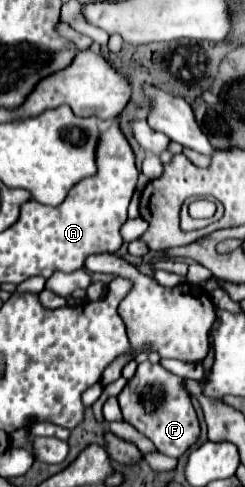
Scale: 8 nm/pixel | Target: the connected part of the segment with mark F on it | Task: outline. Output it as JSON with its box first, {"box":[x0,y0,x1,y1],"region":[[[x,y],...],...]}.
{"box":[119,364,199,458],"region":[[[139,364],[135,376],[119,394],[119,406],[123,412],[123,420],[133,424],[141,434],[153,440],[155,448],[165,456],[179,458],[199,438],[197,414],[193,410],[189,392],[183,386],[183,380],[165,370],[161,364]]]}

